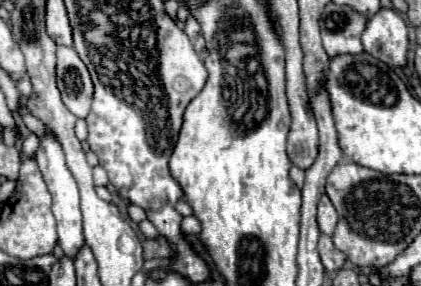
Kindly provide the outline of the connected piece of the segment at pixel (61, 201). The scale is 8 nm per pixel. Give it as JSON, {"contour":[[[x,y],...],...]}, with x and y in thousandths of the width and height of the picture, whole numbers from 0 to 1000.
{"contour":[[[95,479],[95,521],[86,528],[86,563],[90,584],[109,626],[109,647],[124,675],[124,738],[138,773],[138,850],[152,871],[152,892],[166,906],[181,906],[185,878],[200,864],[200,815],[195,815],[195,752],[185,724],[185,647],[176,640],[176,619],[166,612],[157,563],[152,563],[152,528],[147,507],[128,479]]]}

